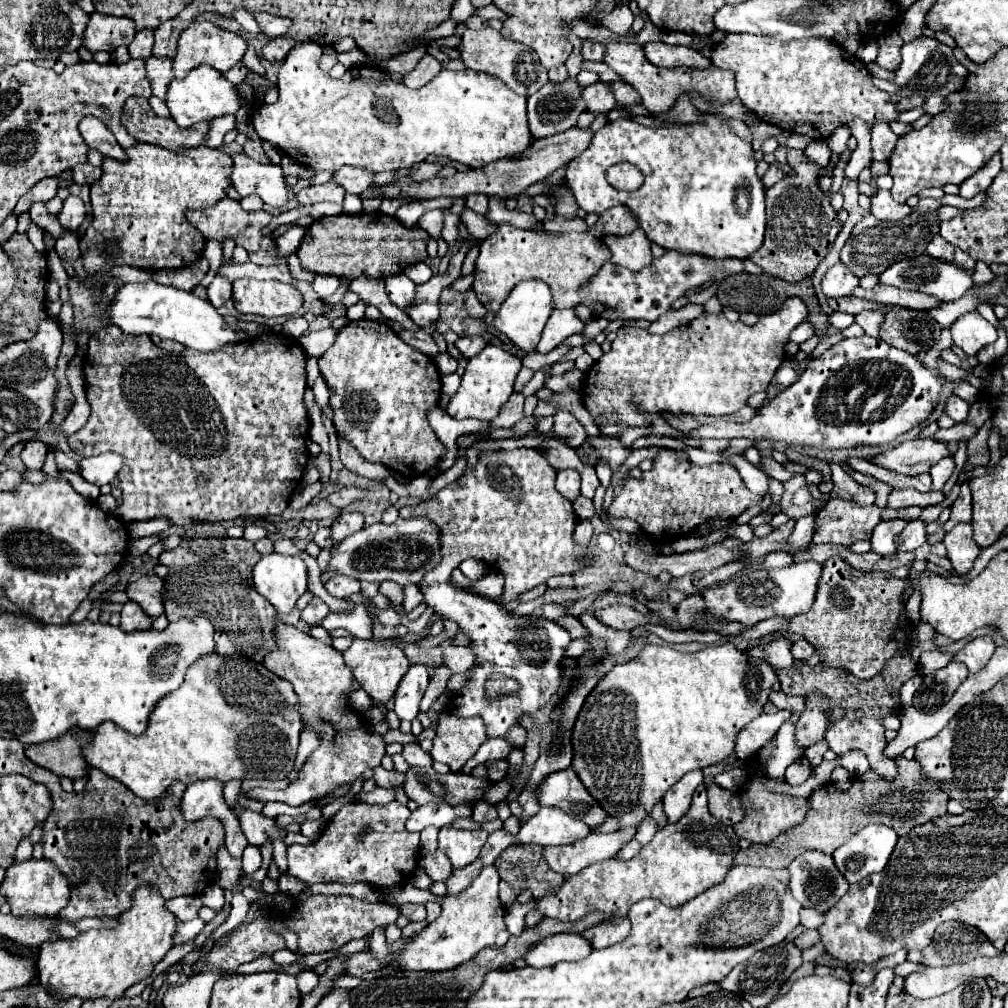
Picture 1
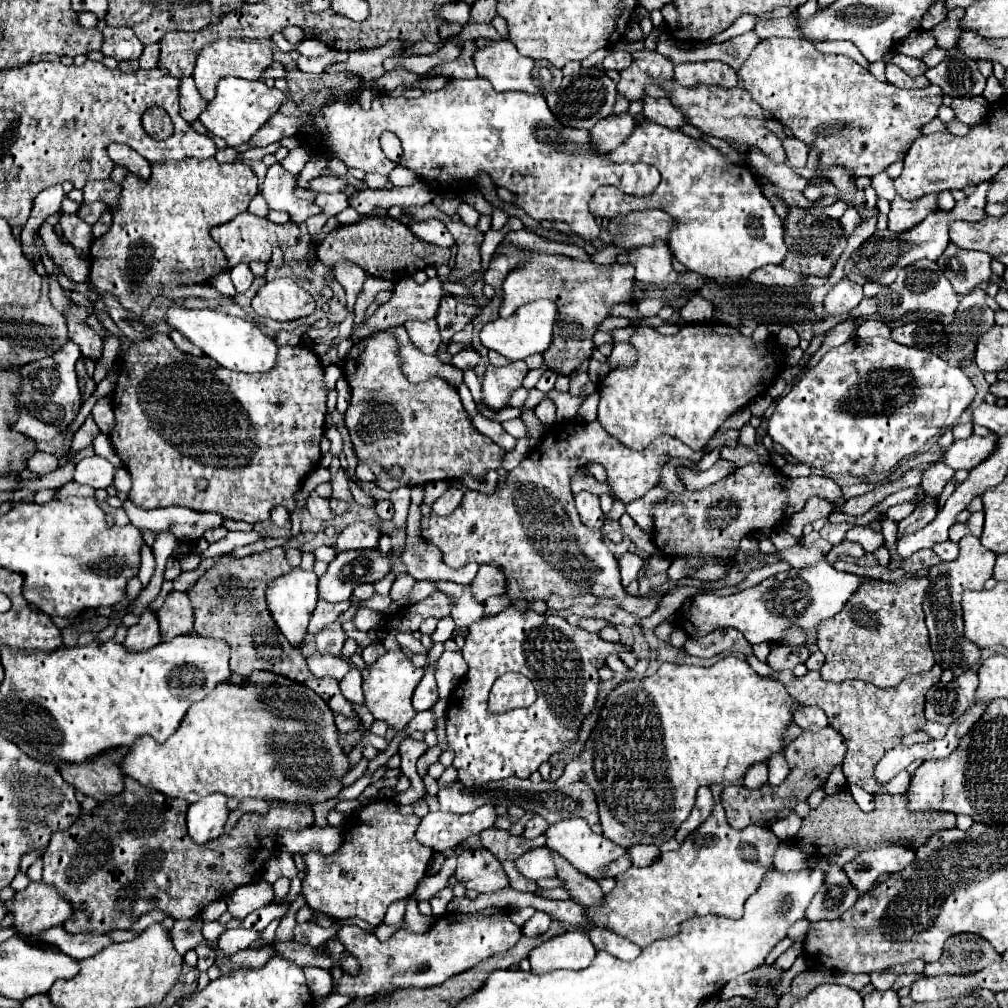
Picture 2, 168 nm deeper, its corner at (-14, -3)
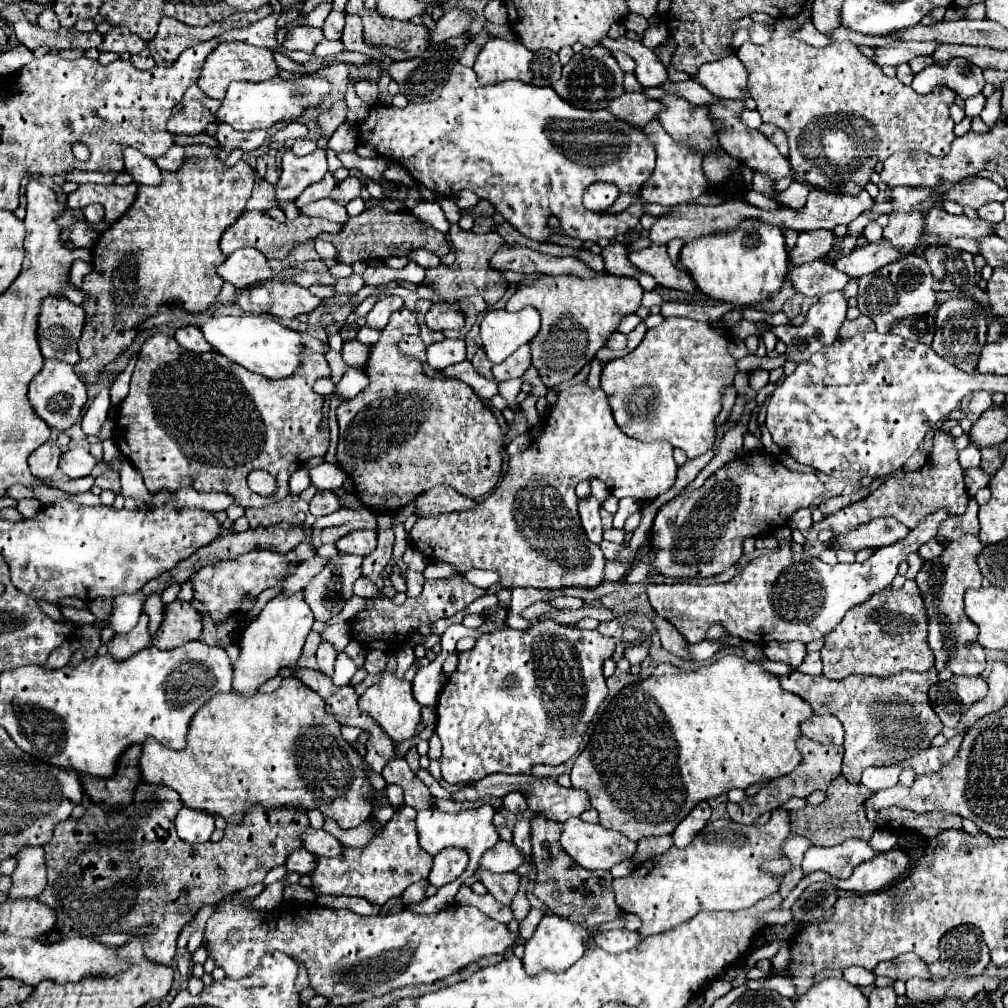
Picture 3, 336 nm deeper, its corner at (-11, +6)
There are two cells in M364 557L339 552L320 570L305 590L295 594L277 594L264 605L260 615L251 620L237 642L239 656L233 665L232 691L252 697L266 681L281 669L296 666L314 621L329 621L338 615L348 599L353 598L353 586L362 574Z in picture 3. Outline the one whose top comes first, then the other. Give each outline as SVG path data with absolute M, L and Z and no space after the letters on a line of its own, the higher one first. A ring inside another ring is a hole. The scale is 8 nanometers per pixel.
M339 552L303 590L303 600L316 621L329 621L353 598L353 586L362 574L363 559Z
M303 591L290 595L279 593L272 597L260 615L251 620L239 636L239 656L233 665L232 691L243 697L252 697L281 669L296 666L315 620L311 608L303 600Z

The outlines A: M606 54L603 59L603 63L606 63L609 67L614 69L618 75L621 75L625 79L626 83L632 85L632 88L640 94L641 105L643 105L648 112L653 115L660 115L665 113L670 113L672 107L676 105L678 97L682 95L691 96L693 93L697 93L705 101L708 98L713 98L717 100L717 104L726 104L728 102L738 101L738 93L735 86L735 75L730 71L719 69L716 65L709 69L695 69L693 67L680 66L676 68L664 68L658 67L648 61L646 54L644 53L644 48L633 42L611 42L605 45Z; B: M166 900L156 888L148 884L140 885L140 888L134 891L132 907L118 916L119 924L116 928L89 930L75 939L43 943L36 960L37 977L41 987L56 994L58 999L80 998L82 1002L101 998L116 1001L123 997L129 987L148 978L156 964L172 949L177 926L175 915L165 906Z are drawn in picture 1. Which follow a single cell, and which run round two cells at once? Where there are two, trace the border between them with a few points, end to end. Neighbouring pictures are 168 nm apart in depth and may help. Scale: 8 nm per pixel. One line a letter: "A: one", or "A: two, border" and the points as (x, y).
A: one
B: one

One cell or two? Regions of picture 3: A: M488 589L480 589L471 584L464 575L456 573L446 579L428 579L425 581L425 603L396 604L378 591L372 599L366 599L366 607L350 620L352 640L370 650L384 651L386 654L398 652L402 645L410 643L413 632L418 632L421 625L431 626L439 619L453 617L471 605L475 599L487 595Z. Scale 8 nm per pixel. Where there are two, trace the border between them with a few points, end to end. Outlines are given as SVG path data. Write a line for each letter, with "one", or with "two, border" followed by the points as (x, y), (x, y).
A: one

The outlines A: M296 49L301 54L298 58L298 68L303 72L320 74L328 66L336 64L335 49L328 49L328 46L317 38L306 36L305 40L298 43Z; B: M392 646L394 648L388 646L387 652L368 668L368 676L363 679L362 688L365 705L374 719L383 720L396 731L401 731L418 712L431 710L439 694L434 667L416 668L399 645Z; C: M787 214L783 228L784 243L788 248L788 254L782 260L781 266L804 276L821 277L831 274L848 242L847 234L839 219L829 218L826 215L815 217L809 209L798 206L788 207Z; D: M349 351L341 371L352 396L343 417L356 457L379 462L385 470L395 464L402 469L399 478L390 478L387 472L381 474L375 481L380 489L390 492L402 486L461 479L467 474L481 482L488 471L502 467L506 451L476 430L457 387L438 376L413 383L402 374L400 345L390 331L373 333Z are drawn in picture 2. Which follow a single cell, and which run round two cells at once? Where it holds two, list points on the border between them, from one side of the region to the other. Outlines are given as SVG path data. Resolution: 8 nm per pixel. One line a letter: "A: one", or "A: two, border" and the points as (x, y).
A: two, border (329, 50), (314, 56), (301, 55)
B: two, border (426, 668), (412, 693), (411, 704), (417, 712)
C: one
D: one

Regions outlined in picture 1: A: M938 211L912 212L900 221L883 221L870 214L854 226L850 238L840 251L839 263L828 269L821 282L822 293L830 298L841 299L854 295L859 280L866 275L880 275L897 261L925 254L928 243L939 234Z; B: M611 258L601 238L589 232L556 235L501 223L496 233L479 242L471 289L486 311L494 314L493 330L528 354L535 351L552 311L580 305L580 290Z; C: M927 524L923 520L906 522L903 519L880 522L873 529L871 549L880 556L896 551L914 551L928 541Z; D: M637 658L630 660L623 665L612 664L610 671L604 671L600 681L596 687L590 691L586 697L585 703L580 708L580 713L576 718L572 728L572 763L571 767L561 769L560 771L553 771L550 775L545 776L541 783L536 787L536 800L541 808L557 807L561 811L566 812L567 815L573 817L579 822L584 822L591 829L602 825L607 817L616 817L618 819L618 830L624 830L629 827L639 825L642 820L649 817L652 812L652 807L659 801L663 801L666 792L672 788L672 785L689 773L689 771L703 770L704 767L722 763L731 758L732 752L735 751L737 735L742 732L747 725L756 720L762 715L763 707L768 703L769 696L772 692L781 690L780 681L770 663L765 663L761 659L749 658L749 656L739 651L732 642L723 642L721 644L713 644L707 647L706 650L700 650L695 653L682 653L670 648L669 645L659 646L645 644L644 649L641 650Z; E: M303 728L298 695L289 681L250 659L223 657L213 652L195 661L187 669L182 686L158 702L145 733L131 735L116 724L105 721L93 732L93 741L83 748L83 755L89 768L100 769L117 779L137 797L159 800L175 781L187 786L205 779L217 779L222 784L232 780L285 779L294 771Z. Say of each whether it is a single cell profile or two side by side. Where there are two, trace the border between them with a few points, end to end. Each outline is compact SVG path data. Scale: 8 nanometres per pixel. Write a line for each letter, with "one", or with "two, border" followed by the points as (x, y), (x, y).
A: two, border (839, 262), (849, 270), (858, 280)
B: two, border (554, 309), (548, 287), (539, 279), (533, 278), (520, 282), (505, 297), (495, 314)
C: two, border (907, 522), (893, 539), (897, 550)
D: two, border (571, 767), (581, 784), (607, 816)
E: one

